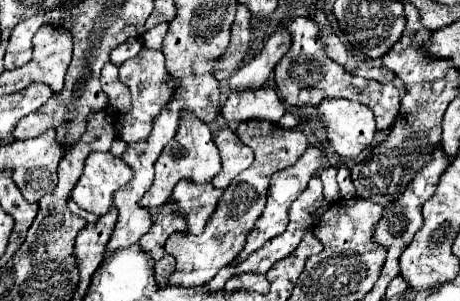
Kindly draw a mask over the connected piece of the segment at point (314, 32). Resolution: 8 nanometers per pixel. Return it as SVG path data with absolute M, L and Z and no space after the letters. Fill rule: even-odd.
M293 18L293 20L285 20L283 26L293 36L293 44L291 44L289 52L275 66L275 84L287 104L317 106L319 100L325 100L325 98L349 98L349 100L357 100L373 110L379 132L385 132L395 124L395 118L399 114L401 96L393 84L379 84L375 80L355 78L353 74L345 72L345 68L341 64L333 62L327 56L325 44L319 40L321 28L315 20Z

